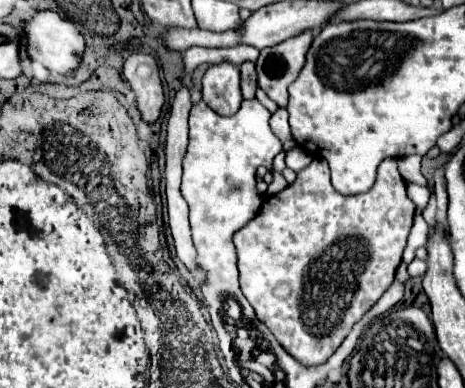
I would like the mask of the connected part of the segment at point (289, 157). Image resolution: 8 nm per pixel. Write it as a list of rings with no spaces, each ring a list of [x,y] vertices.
[[[294,147],[292,151],[286,153],[286,165],[292,169],[292,171],[300,171],[302,167],[306,167],[308,163],[312,161],[312,155],[308,151],[304,151],[302,147]]]

